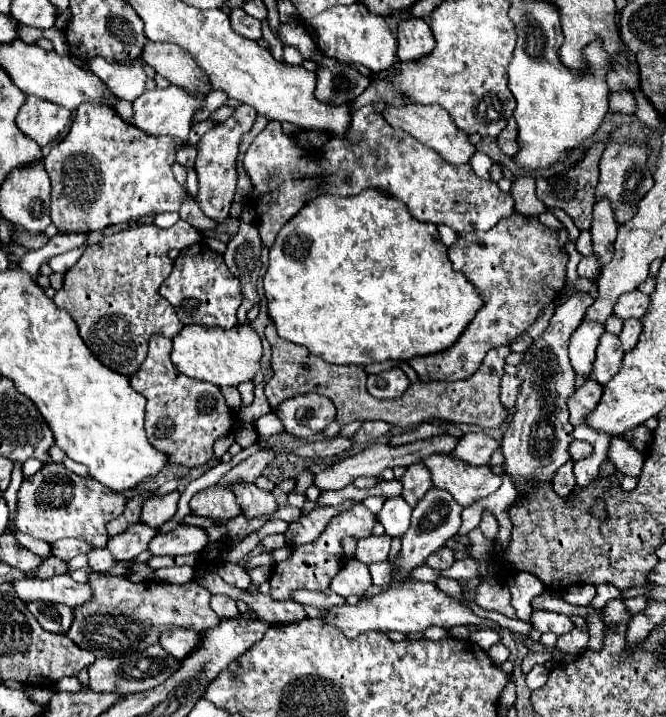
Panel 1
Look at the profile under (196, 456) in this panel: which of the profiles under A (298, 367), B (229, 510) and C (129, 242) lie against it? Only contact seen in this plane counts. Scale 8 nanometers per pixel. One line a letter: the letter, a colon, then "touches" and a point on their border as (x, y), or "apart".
A: apart
B: apart
C: touches (148, 348)

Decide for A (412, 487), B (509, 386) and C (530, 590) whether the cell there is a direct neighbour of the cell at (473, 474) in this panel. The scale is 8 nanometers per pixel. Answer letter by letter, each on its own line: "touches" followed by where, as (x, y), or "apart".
A: touches (428, 471)
B: apart
C: apart

